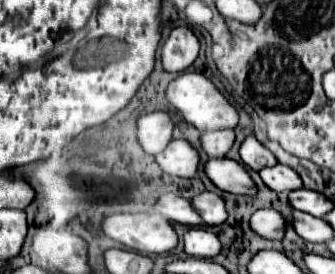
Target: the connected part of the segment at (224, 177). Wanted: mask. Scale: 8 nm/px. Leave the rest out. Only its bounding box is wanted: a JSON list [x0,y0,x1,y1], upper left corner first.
[205,158,257,194]

